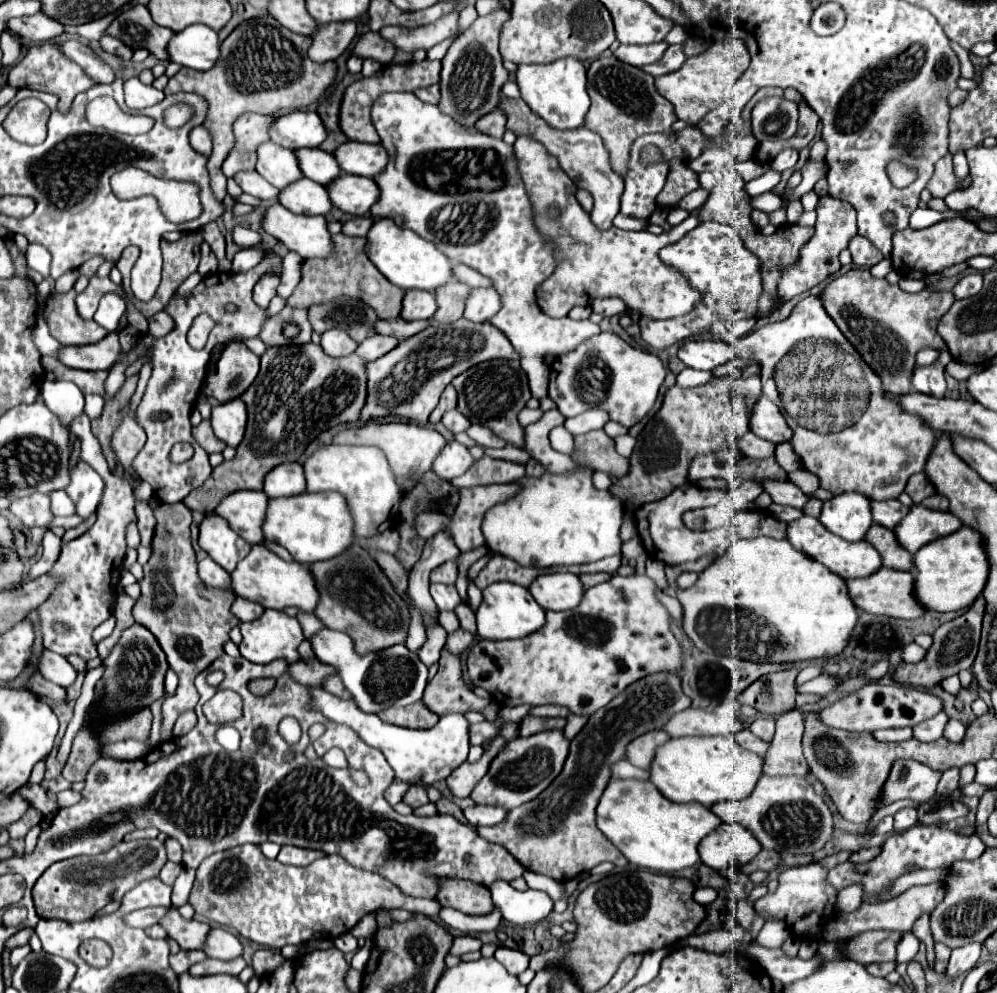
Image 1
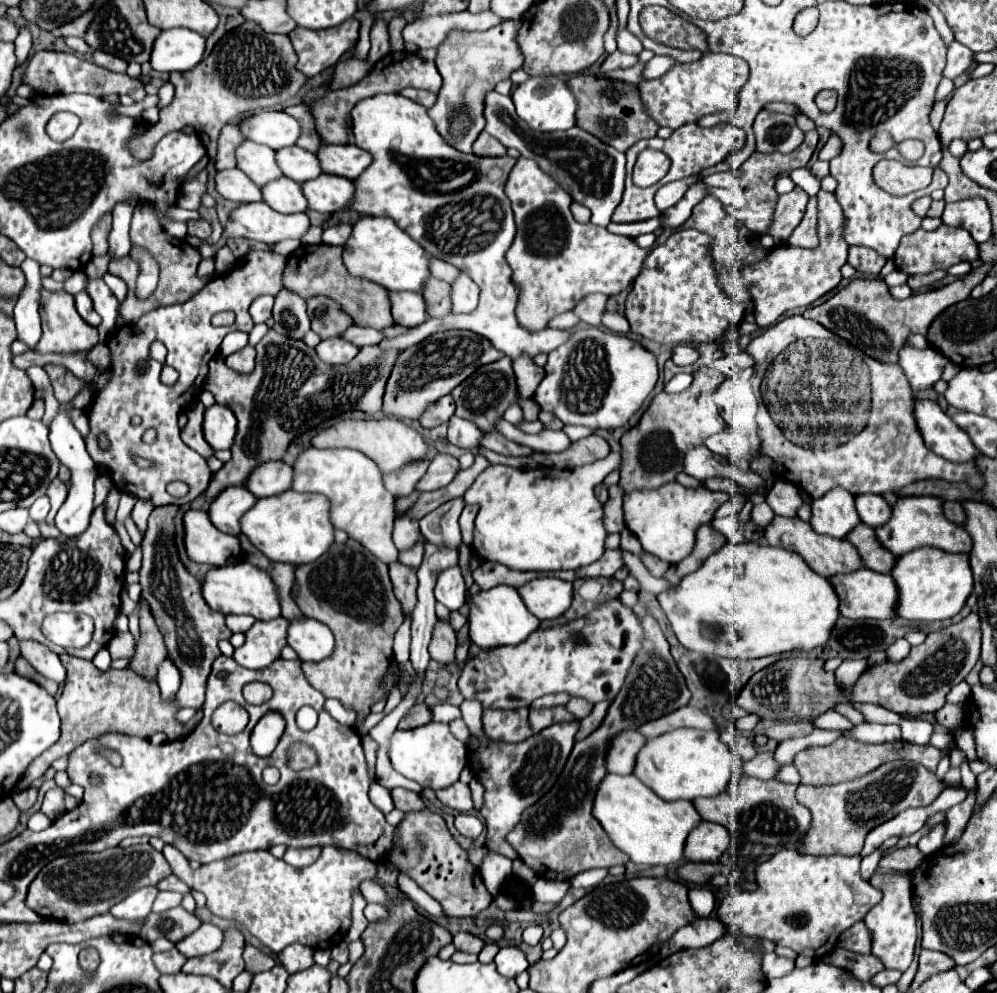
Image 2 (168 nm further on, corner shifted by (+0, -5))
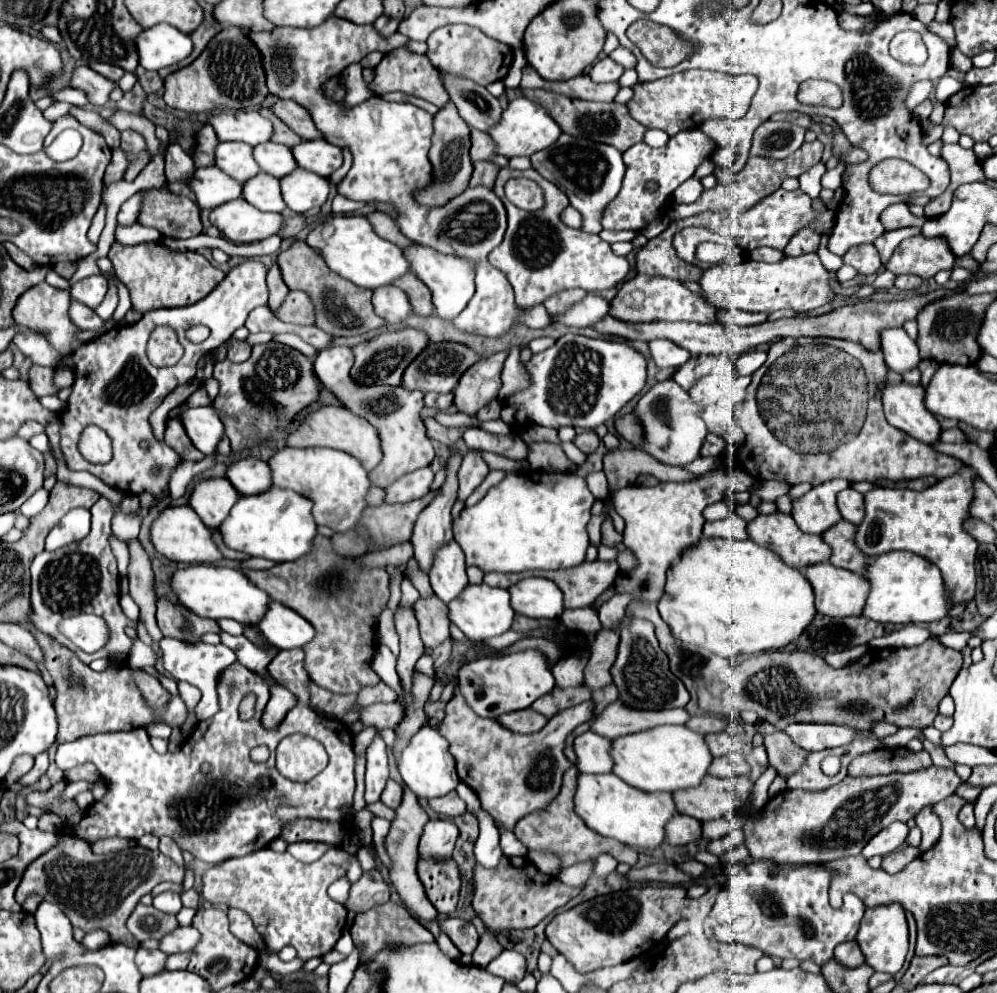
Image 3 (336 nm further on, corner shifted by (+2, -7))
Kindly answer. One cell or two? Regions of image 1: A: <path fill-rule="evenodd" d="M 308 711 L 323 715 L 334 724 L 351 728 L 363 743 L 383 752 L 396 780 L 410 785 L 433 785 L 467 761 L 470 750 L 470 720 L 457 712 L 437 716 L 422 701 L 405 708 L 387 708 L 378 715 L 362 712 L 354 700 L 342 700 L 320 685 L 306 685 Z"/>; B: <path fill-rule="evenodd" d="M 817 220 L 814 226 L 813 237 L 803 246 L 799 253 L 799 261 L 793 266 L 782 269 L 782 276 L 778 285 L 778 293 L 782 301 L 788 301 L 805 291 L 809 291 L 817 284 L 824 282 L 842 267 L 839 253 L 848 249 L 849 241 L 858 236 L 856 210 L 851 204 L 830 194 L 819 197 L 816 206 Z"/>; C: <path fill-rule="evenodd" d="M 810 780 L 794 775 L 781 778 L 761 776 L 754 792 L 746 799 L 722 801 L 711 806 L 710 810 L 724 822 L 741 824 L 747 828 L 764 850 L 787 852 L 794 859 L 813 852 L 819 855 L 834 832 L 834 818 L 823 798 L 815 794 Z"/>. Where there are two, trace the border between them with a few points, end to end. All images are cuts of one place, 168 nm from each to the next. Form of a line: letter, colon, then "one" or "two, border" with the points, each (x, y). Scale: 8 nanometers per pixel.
A: two, border (377, 715), (388, 723), (415, 729), (428, 729), (440, 717)
B: one
C: one

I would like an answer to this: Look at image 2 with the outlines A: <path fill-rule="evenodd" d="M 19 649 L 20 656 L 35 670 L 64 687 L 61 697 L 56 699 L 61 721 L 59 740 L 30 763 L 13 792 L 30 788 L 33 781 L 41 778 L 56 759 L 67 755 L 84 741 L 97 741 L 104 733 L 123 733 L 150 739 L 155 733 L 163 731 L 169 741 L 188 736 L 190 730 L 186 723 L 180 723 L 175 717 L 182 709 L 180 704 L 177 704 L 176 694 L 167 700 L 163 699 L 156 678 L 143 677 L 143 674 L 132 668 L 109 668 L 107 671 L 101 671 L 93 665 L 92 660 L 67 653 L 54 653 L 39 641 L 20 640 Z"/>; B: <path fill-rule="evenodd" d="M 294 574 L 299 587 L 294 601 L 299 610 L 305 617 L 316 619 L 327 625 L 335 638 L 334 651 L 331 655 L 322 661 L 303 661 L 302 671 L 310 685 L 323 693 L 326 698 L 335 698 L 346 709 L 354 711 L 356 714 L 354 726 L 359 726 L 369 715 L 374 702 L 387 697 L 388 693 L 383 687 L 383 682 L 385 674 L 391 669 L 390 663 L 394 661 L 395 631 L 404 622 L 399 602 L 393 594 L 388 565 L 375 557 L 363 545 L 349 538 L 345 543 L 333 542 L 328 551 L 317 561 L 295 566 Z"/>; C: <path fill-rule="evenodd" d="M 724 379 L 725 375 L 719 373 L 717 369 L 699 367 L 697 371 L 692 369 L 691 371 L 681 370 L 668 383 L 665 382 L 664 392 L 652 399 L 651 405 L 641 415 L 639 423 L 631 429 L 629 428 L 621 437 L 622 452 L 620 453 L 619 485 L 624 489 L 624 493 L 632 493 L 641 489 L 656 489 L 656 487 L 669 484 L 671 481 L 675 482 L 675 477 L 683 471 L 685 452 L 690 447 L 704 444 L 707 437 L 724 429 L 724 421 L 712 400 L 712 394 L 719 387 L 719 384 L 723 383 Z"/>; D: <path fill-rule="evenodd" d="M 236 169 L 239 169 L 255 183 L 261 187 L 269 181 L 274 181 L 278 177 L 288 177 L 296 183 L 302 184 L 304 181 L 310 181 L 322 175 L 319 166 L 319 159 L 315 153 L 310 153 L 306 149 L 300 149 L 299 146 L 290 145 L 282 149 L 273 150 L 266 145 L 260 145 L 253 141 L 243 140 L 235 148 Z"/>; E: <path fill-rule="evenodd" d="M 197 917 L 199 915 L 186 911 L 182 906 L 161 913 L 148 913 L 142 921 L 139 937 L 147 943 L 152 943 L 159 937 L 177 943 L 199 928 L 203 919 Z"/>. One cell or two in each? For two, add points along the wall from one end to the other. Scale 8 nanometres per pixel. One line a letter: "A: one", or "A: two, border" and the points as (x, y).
A: two, border (60, 654), (59, 660), (65, 670), (63, 684)
B: one
C: two, border (690, 371), (691, 382), (686, 388), (673, 393), (664, 392)
D: two, border (275, 150), (275, 164), (283, 175)
E: one

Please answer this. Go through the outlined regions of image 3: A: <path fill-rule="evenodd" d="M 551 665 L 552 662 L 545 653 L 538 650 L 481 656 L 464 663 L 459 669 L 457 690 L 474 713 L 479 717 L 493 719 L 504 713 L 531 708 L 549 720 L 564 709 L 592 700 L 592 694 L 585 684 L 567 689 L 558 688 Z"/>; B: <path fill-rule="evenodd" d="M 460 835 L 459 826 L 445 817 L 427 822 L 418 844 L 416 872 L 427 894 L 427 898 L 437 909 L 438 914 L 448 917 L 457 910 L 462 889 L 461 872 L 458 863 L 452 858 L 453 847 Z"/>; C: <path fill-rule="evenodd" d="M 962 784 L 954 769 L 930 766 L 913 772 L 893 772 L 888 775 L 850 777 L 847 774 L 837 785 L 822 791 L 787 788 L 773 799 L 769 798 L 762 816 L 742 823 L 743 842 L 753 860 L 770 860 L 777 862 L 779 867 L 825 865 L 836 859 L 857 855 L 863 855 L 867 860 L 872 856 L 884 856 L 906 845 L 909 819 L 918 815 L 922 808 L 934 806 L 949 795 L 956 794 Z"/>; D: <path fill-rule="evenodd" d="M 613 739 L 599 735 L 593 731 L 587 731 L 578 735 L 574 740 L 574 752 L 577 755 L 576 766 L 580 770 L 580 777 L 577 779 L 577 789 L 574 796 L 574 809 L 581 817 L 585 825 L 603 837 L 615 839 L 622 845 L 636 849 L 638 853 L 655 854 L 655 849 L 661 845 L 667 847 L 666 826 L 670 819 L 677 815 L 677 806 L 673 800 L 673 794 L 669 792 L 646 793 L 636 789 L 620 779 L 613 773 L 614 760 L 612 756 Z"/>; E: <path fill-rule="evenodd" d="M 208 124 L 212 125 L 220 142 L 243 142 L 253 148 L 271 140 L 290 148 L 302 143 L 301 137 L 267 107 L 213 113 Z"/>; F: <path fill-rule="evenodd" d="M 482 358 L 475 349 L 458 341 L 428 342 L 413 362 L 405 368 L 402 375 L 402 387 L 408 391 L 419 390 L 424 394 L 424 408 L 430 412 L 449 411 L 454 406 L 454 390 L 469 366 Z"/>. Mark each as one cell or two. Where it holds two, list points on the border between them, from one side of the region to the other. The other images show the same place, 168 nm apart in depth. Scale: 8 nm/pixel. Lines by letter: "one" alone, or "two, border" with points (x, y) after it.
A: two, border (556, 686), (541, 695), (530, 707)
B: two, border (419, 855), (424, 858), (435, 858), (438, 861), (447, 857), (451, 858)
C: two, border (906, 822), (893, 821), (885, 826), (862, 847), (860, 854)
D: two, border (612, 773), (596, 773), (580, 774)
E: two, border (259, 109), (272, 123), (272, 139)
F: two, border (453, 392), (430, 391), (424, 394)

